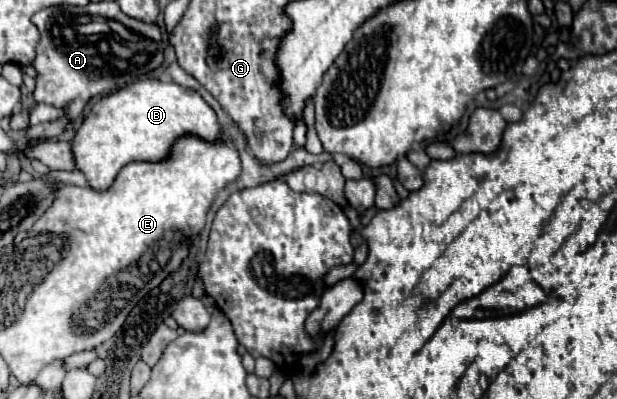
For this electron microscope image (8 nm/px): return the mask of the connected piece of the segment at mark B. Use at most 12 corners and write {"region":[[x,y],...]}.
{"region":[[142,79],[98,99],[72,139],[88,187],[160,161],[220,141],[192,89]]}

